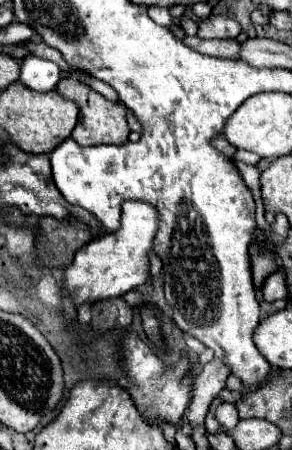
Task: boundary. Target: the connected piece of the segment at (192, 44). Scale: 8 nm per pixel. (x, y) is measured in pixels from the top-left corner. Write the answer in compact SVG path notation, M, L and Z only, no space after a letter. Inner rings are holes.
M174 23L170 29L176 33L176 37L180 37L194 51L214 55L214 57L236 57L236 59L240 55L240 43L236 39L210 39L210 41L204 41L200 37L186 37L178 23Z

